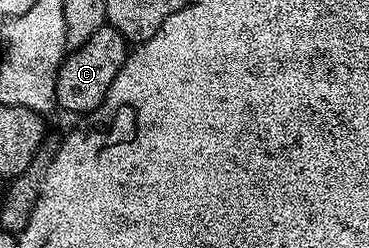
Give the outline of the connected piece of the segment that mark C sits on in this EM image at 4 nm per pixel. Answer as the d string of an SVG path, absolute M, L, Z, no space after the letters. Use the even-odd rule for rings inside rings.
M105 23L100 26L86 43L78 48L71 48L62 58L62 66L58 69L56 79L56 102L63 105L70 113L85 115L108 95L108 87L112 87L112 79L120 71L120 67L126 62L128 42L120 35L120 31L113 29Z

